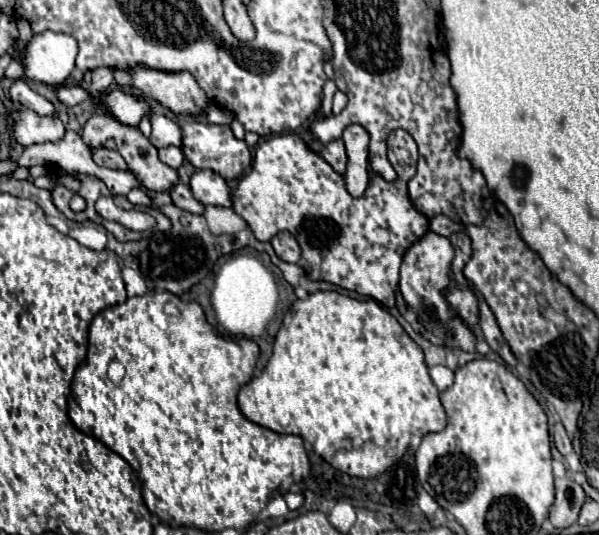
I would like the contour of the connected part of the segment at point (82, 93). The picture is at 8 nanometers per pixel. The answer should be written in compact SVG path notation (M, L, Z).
M64 87L64 89L56 91L56 97L60 103L74 107L74 105L80 105L82 101L86 101L90 97L90 93L84 87Z

